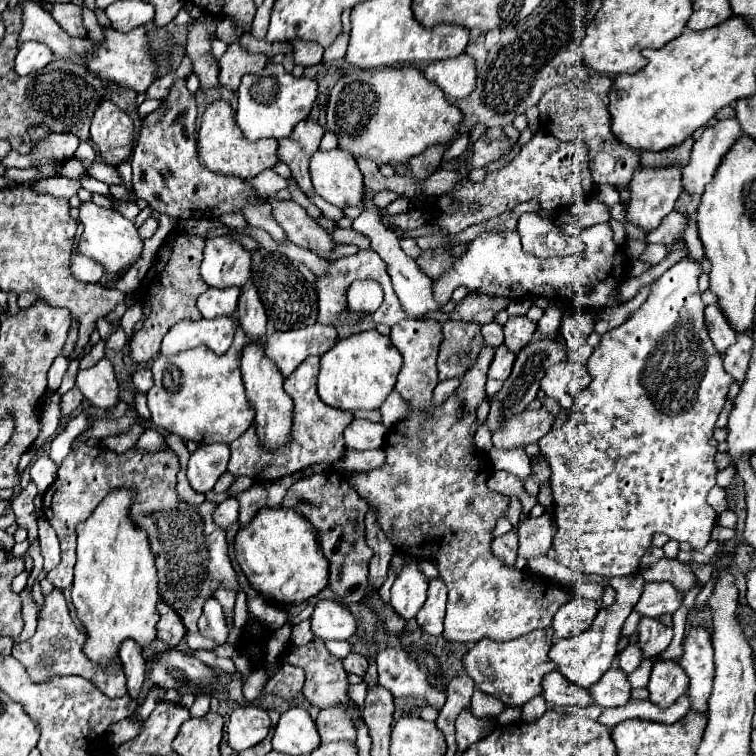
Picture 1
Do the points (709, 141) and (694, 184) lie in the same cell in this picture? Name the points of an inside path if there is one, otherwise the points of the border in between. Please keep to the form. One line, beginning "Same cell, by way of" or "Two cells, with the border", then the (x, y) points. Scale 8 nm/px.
Same cell, by way of (701, 164)

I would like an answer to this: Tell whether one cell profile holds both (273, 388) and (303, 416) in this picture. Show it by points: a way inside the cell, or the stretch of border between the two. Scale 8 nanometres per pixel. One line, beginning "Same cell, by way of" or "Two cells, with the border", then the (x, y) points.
Two cells, with the border (254, 424), (256, 425), (260, 442), (267, 449), (280, 448), (280, 446), (285, 446), (291, 440), (293, 400), (284, 390), (285, 377)

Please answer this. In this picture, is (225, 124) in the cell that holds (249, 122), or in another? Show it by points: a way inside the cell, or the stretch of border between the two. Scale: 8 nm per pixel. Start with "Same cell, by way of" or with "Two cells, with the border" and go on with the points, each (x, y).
Two cells, with the border (235, 112), (236, 122), (240, 130), (246, 135), (246, 138), (253, 141), (275, 138), (278, 141)

